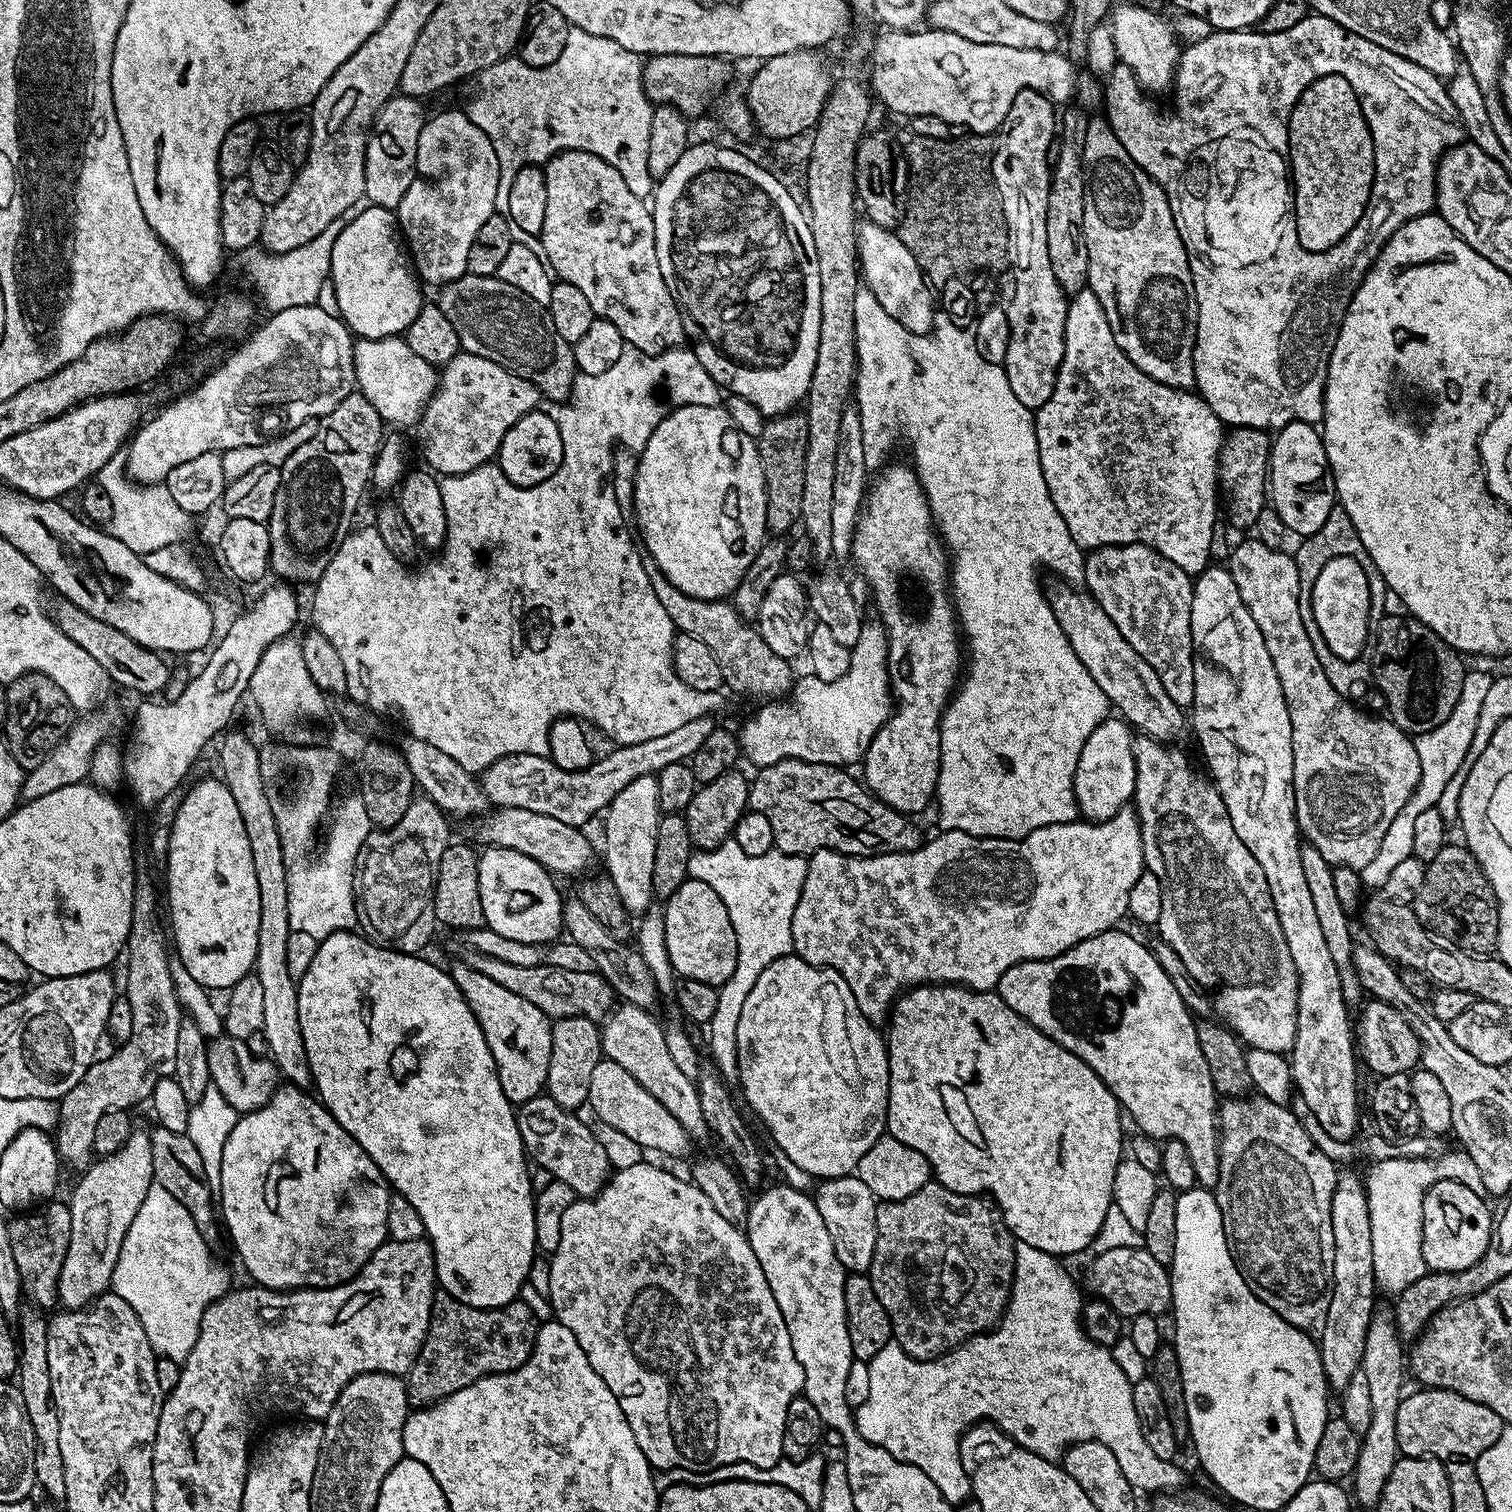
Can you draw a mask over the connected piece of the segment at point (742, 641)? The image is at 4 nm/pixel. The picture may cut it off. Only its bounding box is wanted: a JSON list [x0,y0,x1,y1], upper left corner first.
[644,558,794,702]

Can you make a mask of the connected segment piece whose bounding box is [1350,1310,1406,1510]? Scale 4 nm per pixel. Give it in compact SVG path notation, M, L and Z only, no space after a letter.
M1377 1310L1372 1313L1370 1330L1366 1330L1366 1350L1362 1354L1360 1371L1366 1374L1370 1390L1370 1426L1360 1441L1356 1471L1350 1477L1350 1492L1357 1505L1360 1503L1362 1507L1372 1510L1380 1502L1386 1478L1390 1478L1390 1470L1394 1470L1400 1452L1396 1441L1396 1427L1398 1406L1405 1391L1406 1346L1396 1330L1396 1318L1391 1311Z

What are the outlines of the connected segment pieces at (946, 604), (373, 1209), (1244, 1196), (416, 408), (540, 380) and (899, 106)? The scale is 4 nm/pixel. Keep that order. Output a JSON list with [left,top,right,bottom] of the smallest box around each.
[[851,464,962,814],[218,1083,393,1288],[1215,1094,1338,1337],[353,335,438,425],[438,274,578,402],[870,28,1076,134]]

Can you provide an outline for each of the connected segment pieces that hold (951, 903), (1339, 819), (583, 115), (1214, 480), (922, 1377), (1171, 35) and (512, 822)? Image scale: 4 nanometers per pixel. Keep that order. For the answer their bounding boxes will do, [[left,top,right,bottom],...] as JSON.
[[792,806,1146,1026],[1226,538,1419,870],[466,27,654,197],[1034,286,1226,578],[854,1243,1184,1506],[1110,2,1182,93],[476,807,598,877]]

